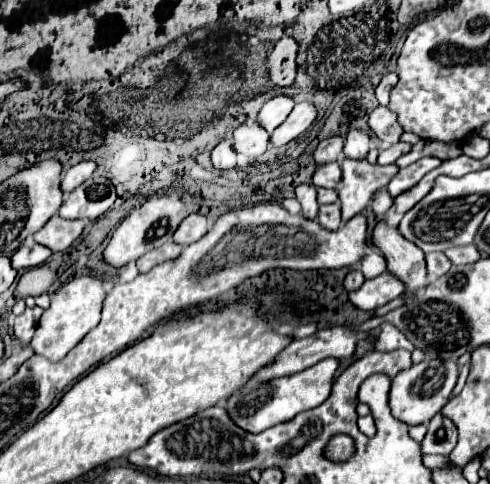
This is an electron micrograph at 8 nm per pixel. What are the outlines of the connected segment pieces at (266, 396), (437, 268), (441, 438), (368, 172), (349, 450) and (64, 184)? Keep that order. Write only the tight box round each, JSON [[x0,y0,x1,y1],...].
[[227,358,339,434],[425,252,451,276],[421,414,457,456],[339,158,399,222],[325,434,353,460],[61,162,97,194]]

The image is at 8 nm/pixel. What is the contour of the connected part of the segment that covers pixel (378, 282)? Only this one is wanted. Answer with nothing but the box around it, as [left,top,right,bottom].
[349,272,405,312]

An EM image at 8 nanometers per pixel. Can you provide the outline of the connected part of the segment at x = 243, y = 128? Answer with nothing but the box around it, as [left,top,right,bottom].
[233,122,269,156]

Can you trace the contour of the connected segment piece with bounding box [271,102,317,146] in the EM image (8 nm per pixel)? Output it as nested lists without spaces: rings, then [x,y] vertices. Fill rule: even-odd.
[[[309,102],[295,104],[289,118],[271,134],[271,144],[283,146],[283,144],[291,142],[299,134],[303,134],[315,122],[315,118],[317,118],[317,108],[313,104],[309,104]]]

